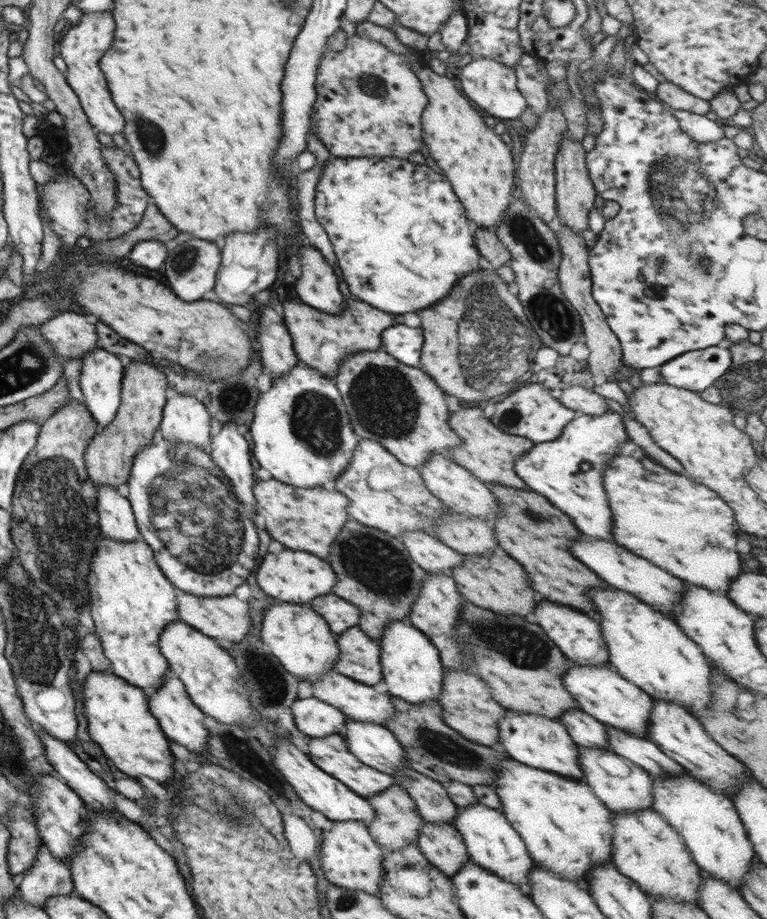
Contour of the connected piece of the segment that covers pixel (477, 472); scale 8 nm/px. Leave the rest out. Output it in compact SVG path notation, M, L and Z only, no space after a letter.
M464 404L464 408L460 408L458 412L450 413L448 425L461 439L460 446L450 447L449 450L446 450L445 454L449 458L466 468L482 482L529 490L524 481L516 475L515 466L516 460L520 460L522 455L525 455L532 447L536 446L532 443L532 440L502 432L486 418L485 411L475 404Z

